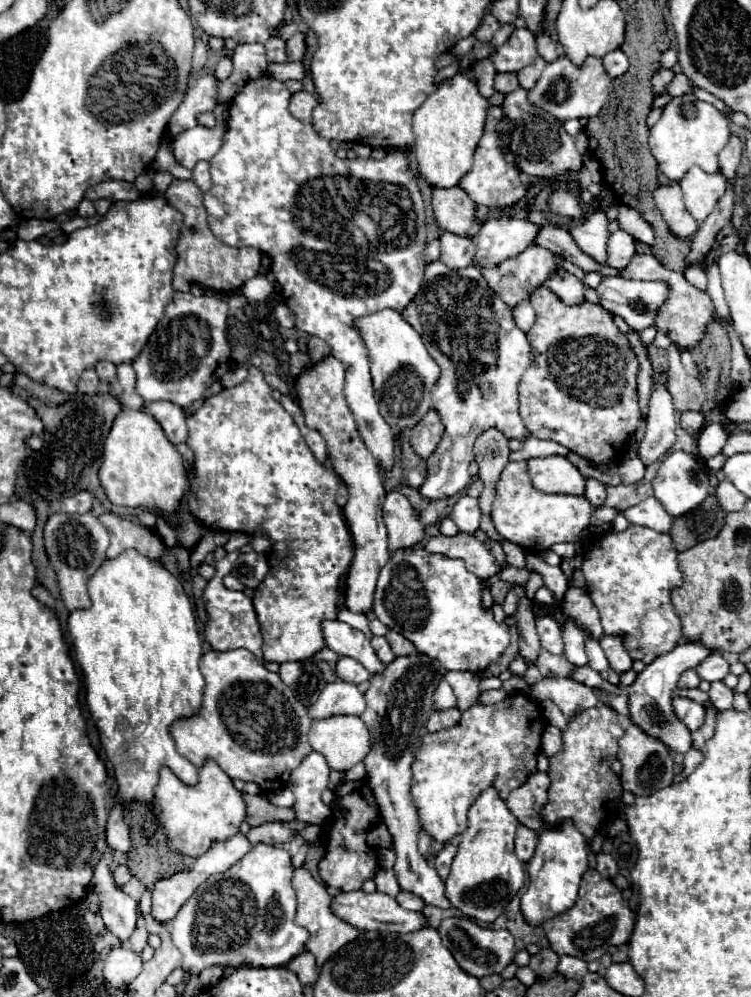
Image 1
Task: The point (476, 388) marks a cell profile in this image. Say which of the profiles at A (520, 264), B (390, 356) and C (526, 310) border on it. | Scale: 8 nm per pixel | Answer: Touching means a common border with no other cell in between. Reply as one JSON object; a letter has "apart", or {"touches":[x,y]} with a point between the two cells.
{"A":{"touches":[492,288]},"B":{"touches":[428,354]},"C":{"touches":[516,323]}}

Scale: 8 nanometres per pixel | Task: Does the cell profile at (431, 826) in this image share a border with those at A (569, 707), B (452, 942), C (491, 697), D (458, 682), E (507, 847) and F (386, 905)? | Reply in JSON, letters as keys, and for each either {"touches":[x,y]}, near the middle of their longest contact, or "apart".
{"A":{"touches":[532,697]},"B":"apart","C":{"touches":[492,704]},"D":{"touches":[469,706]},"E":{"touches":[474,802]},"F":"apart"}

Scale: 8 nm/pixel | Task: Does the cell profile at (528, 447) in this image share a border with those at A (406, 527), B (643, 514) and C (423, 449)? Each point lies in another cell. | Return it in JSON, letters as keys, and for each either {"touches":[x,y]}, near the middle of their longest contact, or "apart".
{"A":"apart","B":"apart","C":"apart"}

